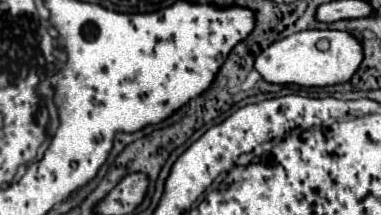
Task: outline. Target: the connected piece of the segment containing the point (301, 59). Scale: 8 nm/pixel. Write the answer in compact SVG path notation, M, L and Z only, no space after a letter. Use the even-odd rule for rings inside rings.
M303 30L299 34L291 34L279 42L273 42L263 54L255 58L255 70L263 76L263 80L271 84L297 84L297 86L335 86L349 82L359 70L359 62L363 62L363 46L351 38L351 34L343 30ZM329 40L329 50L319 50L317 42Z

